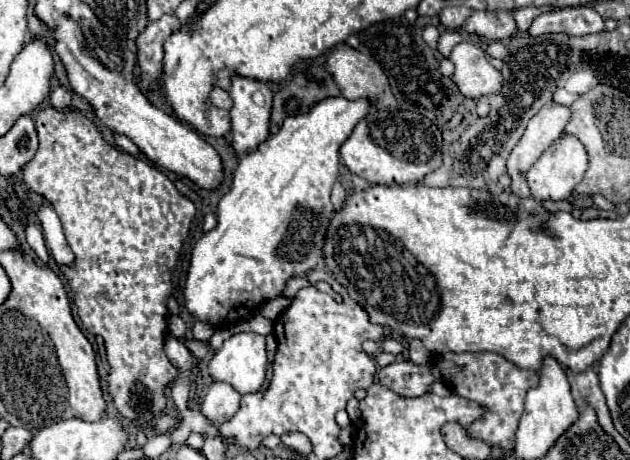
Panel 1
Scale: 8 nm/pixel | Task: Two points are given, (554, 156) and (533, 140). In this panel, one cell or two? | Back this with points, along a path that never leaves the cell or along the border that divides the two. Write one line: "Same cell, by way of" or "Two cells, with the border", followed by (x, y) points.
Two cells, with the border (530, 196), (530, 189), (526, 180), (527, 171), (533, 167), (539, 160), (539, 157), (564, 132)

